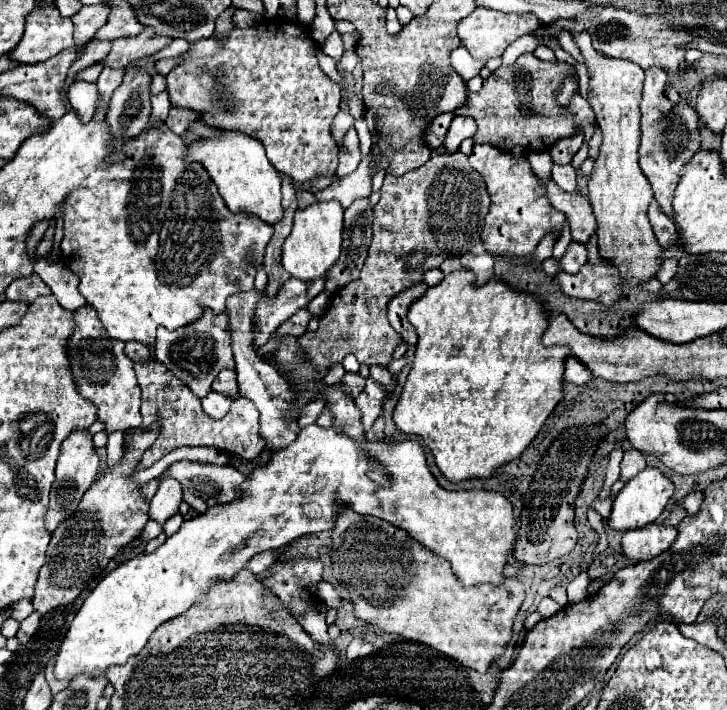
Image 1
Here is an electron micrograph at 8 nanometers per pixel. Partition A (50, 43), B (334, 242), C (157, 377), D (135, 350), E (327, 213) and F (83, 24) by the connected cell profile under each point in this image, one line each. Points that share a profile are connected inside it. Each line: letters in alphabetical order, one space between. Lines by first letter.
A
B E
C
D
F

